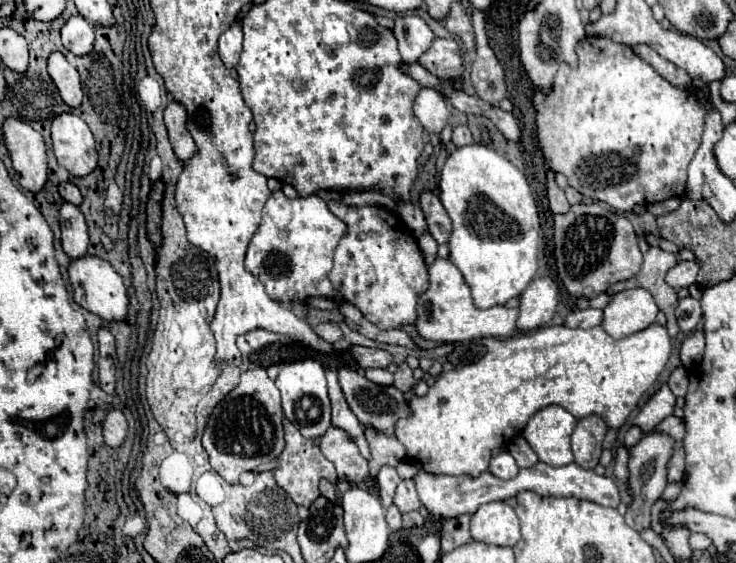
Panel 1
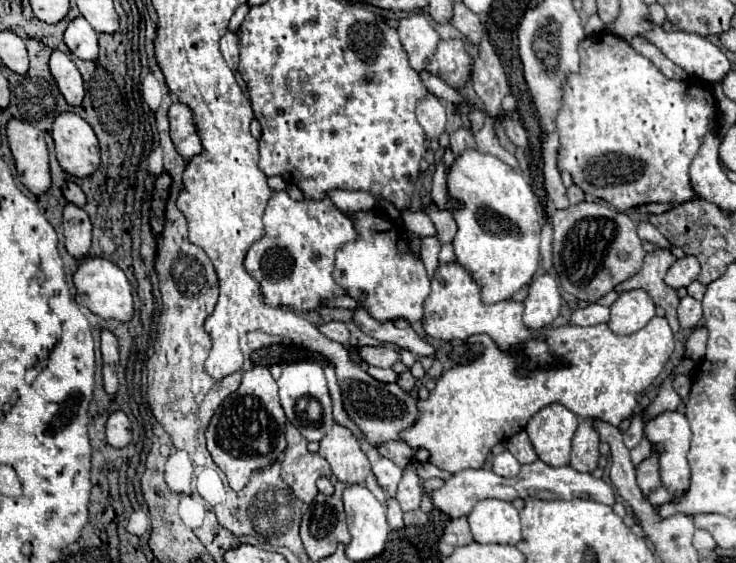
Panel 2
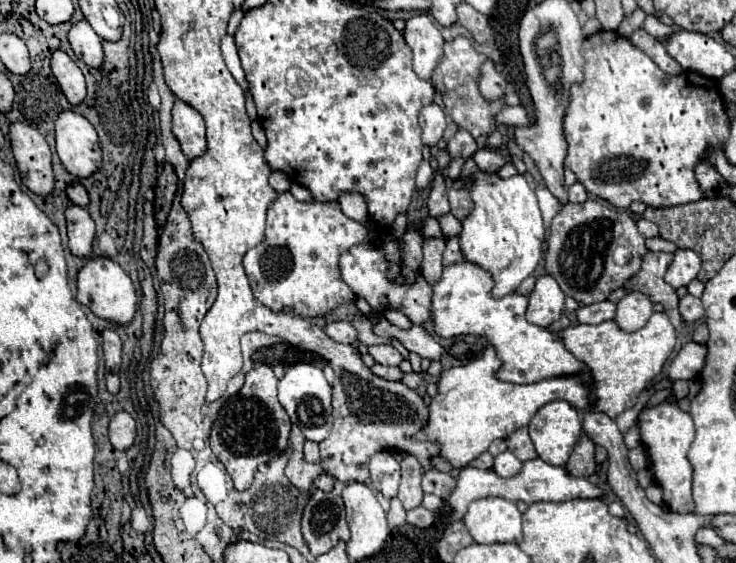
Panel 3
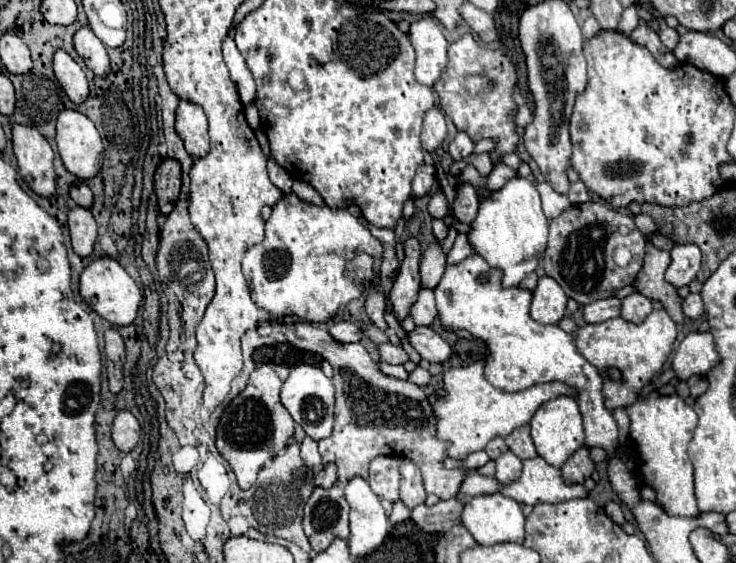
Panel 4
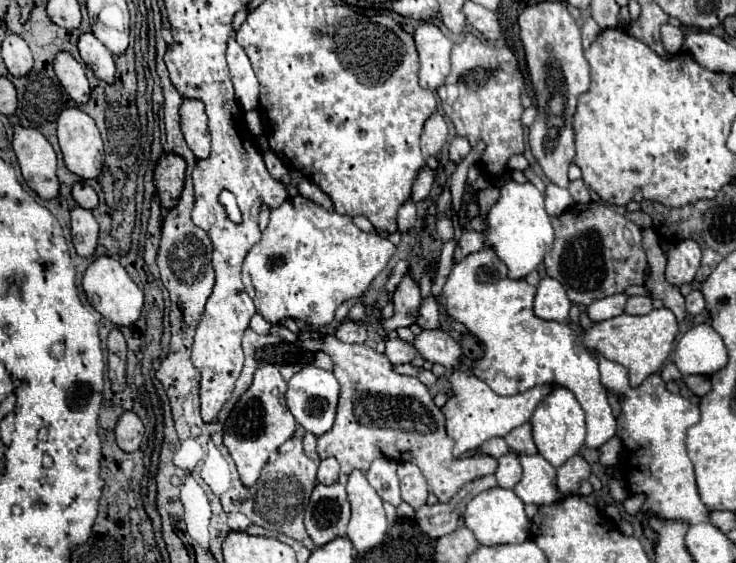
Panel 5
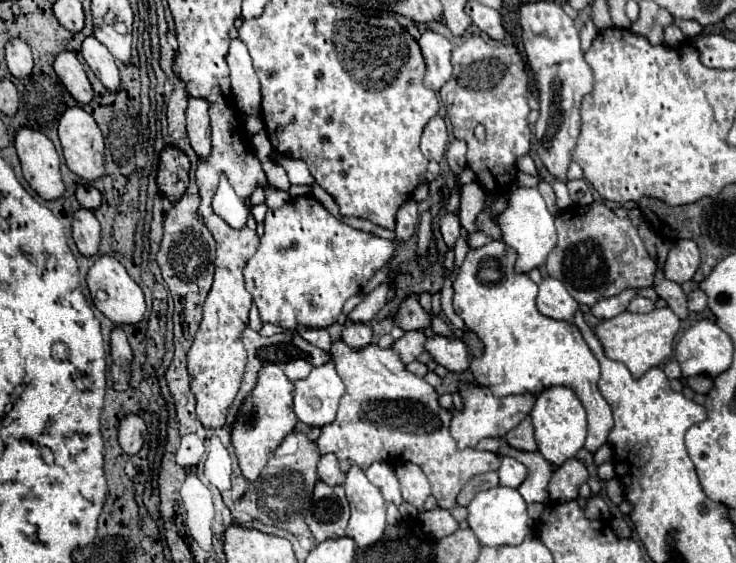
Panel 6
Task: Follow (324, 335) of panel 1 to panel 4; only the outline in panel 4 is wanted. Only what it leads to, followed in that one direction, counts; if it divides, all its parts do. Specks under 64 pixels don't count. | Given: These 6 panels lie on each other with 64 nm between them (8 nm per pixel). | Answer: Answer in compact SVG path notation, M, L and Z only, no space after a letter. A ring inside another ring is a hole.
M336 322L328 332L338 342L360 342L362 340L362 330L352 322Z

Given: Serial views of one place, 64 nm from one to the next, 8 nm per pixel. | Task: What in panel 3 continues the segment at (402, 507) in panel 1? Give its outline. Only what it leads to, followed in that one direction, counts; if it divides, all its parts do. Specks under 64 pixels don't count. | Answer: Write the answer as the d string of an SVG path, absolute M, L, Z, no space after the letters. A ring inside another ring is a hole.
M408 456L402 462L402 482L400 482L400 490L398 490L398 500L402 502L404 510L412 510L416 506L420 506L422 502L422 488L420 488L420 462L414 456Z

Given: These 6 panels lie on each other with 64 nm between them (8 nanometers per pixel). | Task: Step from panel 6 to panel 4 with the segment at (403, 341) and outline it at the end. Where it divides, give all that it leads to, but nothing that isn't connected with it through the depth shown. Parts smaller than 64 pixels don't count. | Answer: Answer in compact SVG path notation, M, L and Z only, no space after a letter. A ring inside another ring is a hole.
M386 342L386 344L378 344L376 350L380 352L380 360L382 360L382 362L388 362L388 364L404 364L404 362L408 360L406 352L404 352L402 348L390 344L390 342Z

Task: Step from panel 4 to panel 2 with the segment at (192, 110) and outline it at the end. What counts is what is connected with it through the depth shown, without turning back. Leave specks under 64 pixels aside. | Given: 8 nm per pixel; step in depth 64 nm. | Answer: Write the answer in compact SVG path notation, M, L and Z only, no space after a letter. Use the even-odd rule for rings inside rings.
M174 102L168 110L168 120L170 120L170 138L178 150L178 154L186 160L202 152L200 138L190 122L192 114L190 108L182 102Z

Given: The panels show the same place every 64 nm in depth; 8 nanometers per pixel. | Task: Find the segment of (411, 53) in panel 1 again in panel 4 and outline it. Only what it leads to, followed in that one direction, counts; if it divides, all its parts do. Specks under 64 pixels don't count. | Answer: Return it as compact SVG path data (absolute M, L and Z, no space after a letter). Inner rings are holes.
M422 16L420 20L410 22L408 38L416 50L416 78L426 86L434 86L440 72L444 70L448 58L446 48L448 40L442 34L438 22L430 16Z

